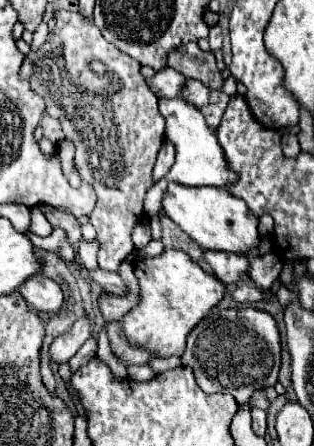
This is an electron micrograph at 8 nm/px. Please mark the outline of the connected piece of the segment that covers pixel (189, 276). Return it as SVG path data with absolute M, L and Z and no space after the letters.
M164 250L156 258L146 258L134 264L140 282L140 304L122 318L126 338L166 358L182 354L188 332L222 300L226 286L212 274L204 272L186 252Z

